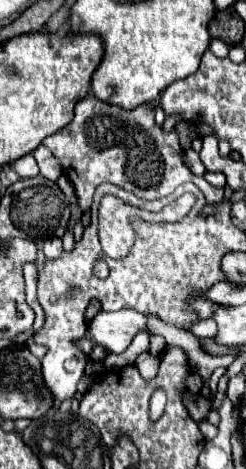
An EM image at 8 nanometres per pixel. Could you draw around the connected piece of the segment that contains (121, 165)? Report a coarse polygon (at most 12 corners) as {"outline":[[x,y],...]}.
{"outline":[[76,104],[42,144],[90,212],[112,182],[146,200],[194,182],[208,204],[222,188],[186,168],[176,132],[134,112]]}

